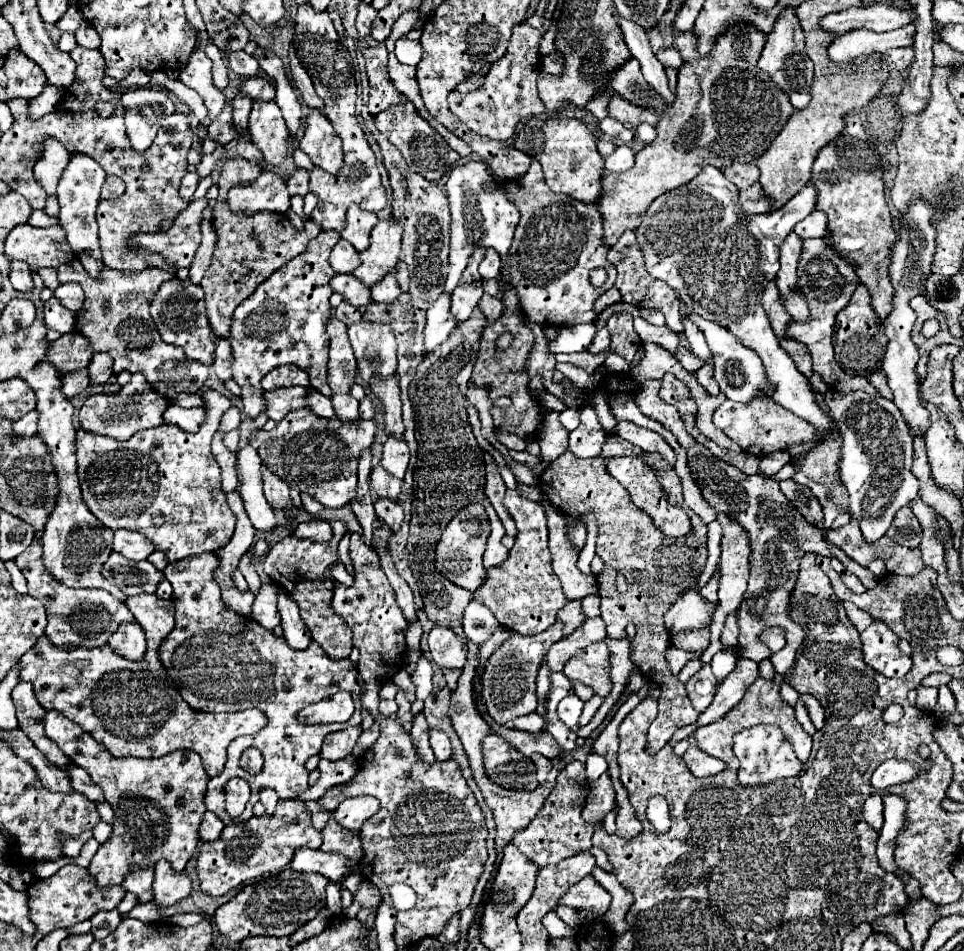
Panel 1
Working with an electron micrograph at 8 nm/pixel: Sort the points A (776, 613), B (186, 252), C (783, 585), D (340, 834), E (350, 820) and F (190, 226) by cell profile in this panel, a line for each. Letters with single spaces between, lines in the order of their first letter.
A C
B F
D
E

